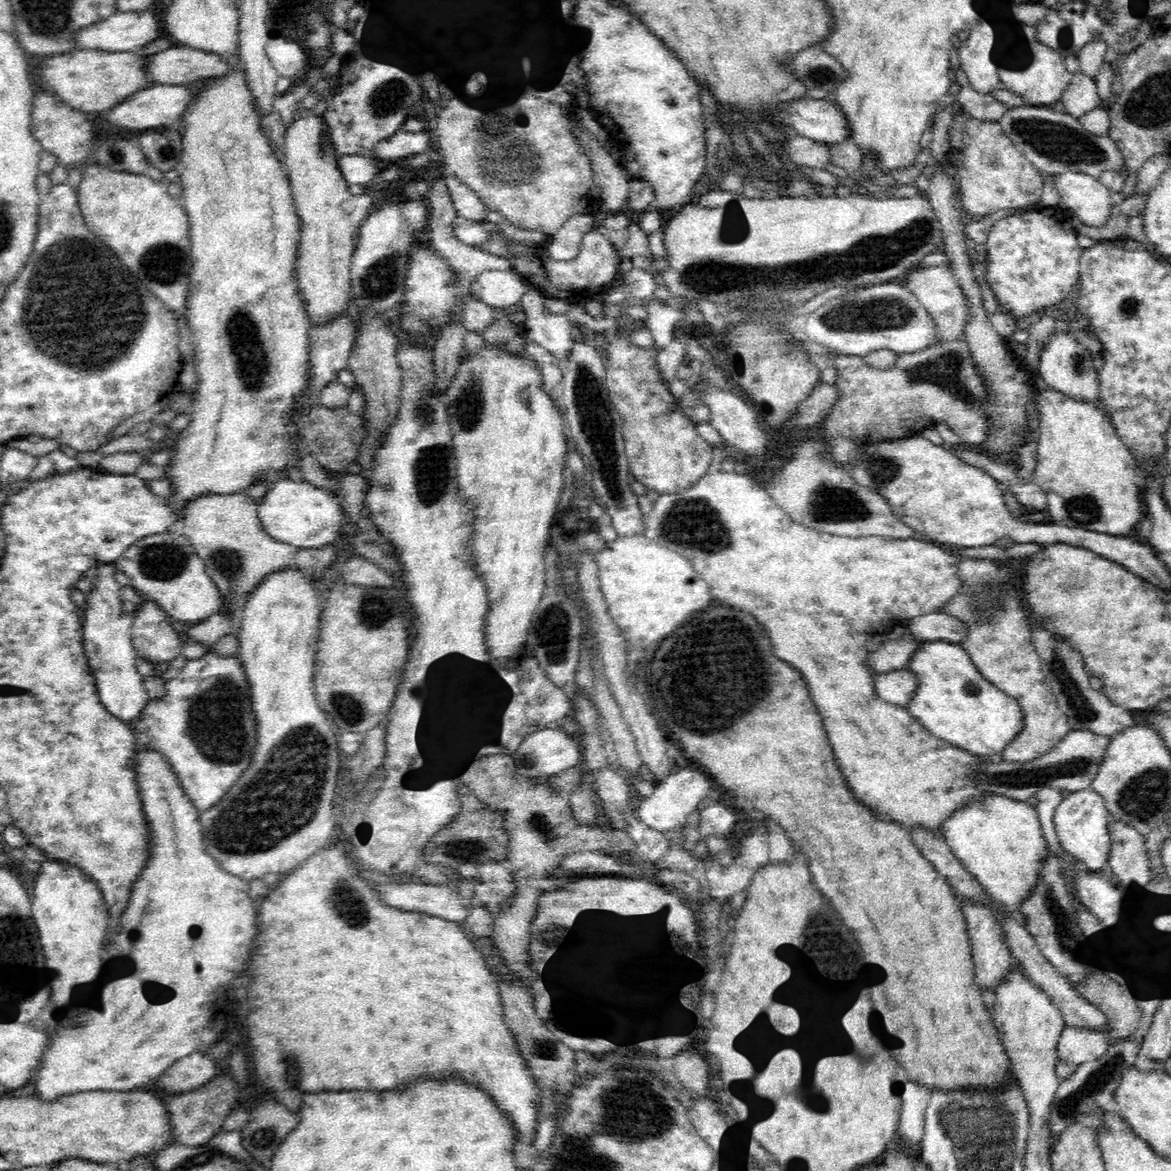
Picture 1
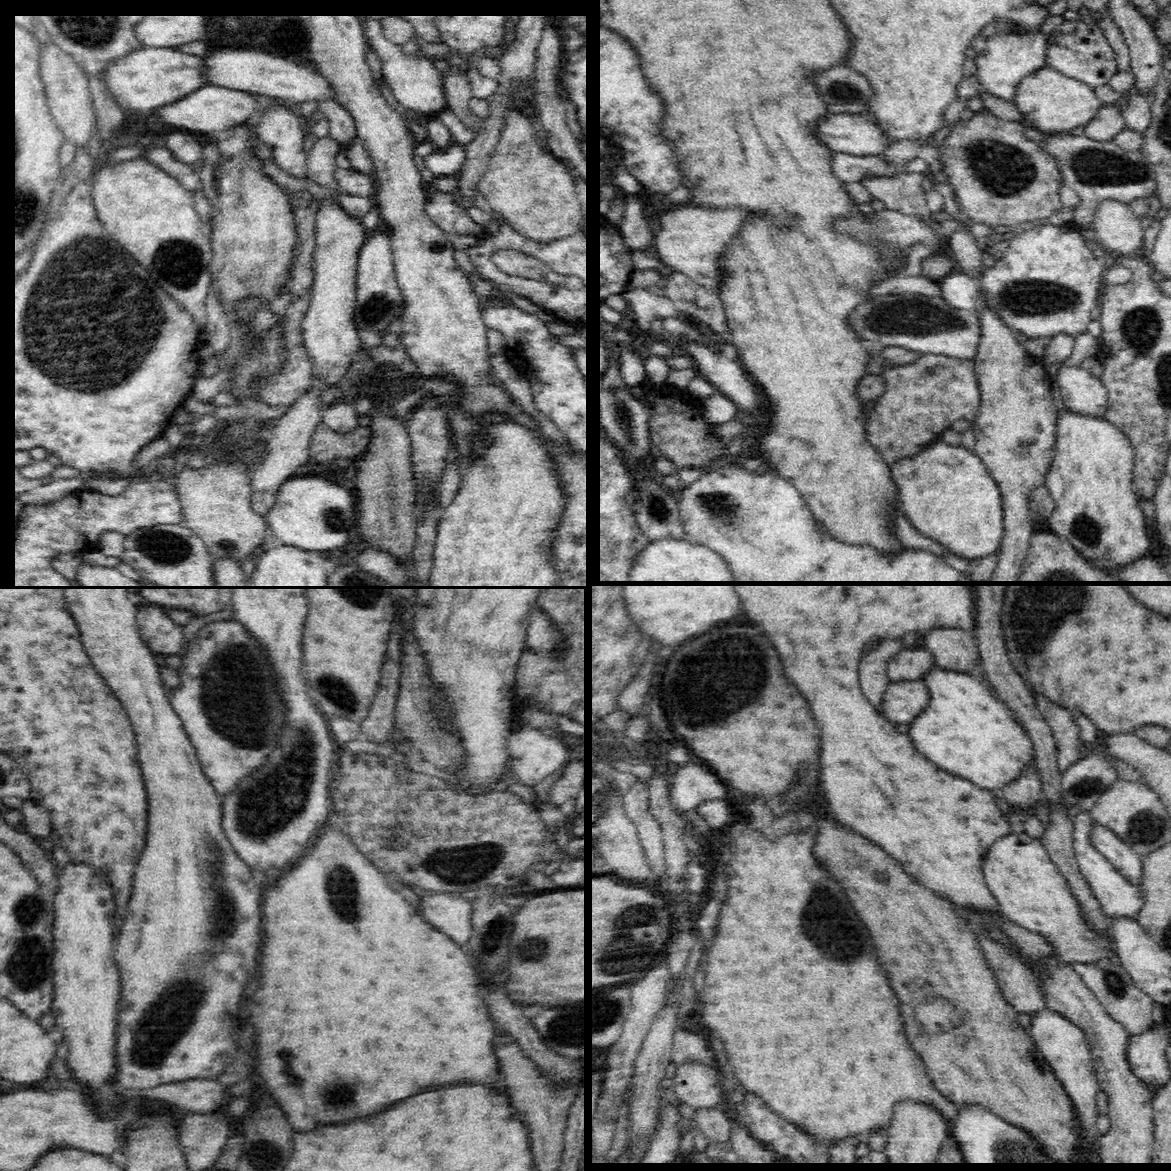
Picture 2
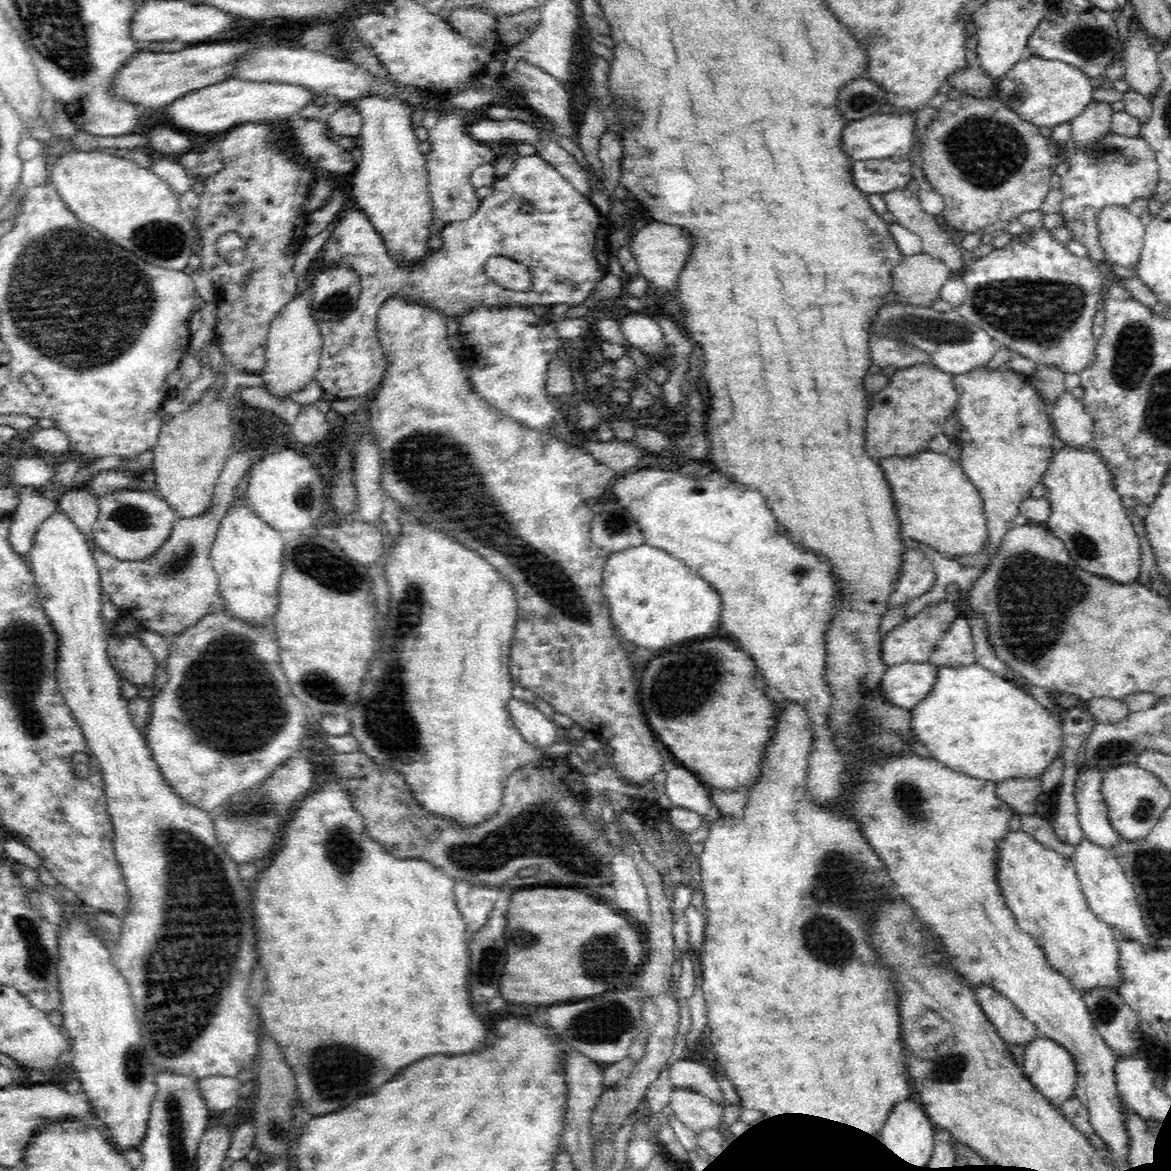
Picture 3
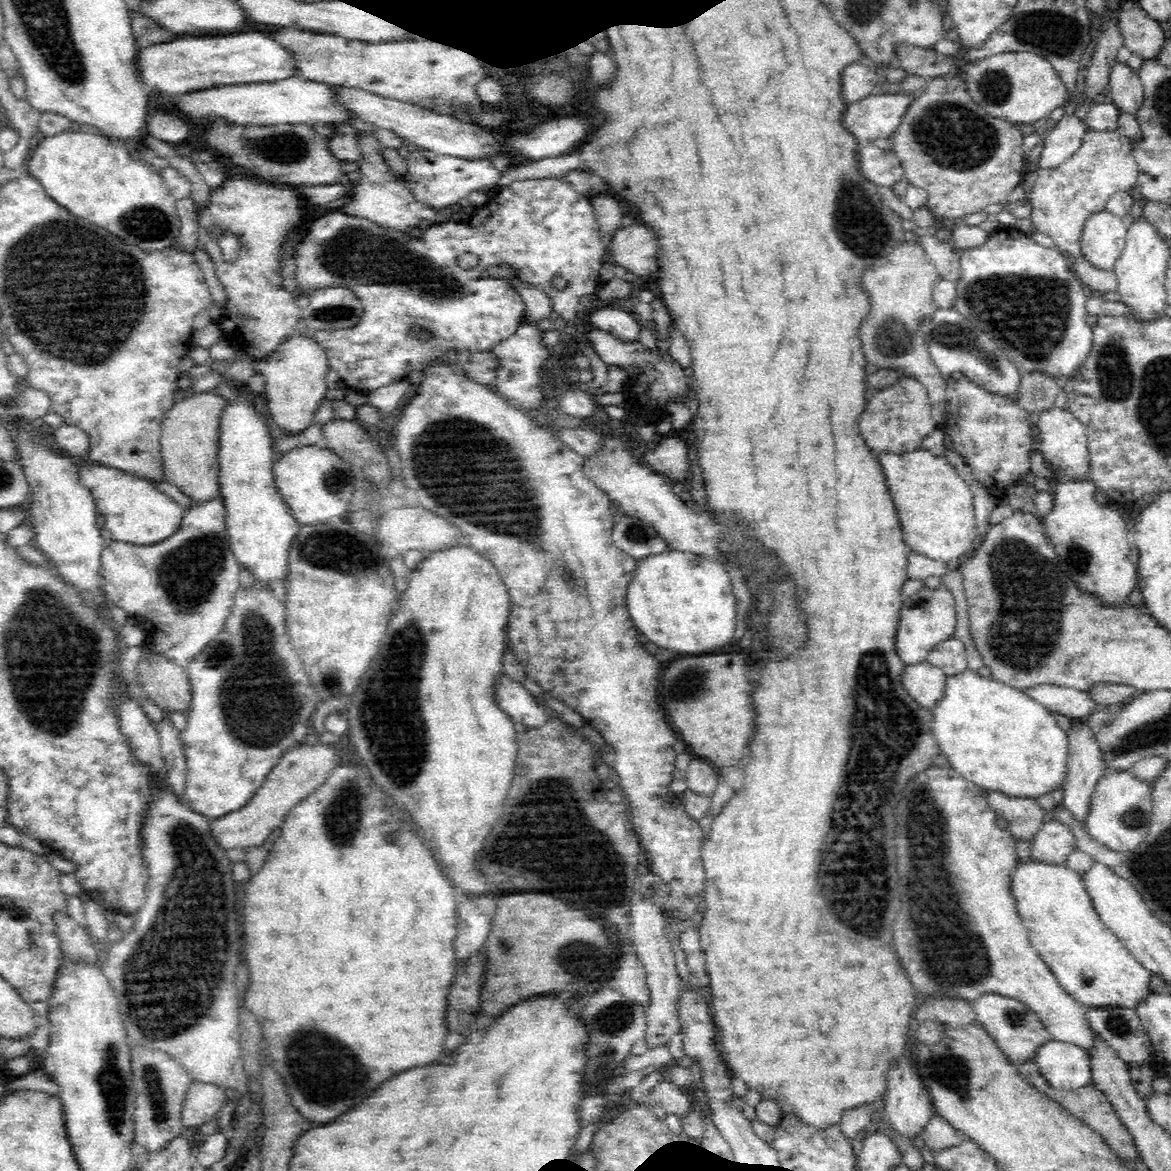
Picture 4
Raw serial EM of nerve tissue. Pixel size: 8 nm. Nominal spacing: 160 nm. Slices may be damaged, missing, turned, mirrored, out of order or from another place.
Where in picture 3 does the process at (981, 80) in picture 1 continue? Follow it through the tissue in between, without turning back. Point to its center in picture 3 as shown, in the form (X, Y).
(1004, 25)

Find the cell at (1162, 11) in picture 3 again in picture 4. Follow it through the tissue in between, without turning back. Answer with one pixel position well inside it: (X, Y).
(1141, 34)

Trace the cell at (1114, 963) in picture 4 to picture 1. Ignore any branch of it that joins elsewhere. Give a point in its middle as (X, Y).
(1000, 840)

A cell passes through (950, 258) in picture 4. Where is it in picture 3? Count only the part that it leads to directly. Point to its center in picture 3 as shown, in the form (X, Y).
(904, 204)

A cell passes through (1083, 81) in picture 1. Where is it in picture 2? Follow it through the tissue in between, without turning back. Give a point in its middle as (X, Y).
(1109, 123)

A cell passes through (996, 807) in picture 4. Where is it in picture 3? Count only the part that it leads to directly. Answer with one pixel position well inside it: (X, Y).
(1021, 796)

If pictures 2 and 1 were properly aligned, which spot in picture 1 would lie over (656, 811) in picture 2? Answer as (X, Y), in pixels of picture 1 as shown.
(654, 811)

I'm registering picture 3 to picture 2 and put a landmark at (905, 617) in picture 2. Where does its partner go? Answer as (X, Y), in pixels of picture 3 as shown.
(895, 611)

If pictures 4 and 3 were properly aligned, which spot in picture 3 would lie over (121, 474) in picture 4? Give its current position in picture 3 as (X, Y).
(111, 472)

